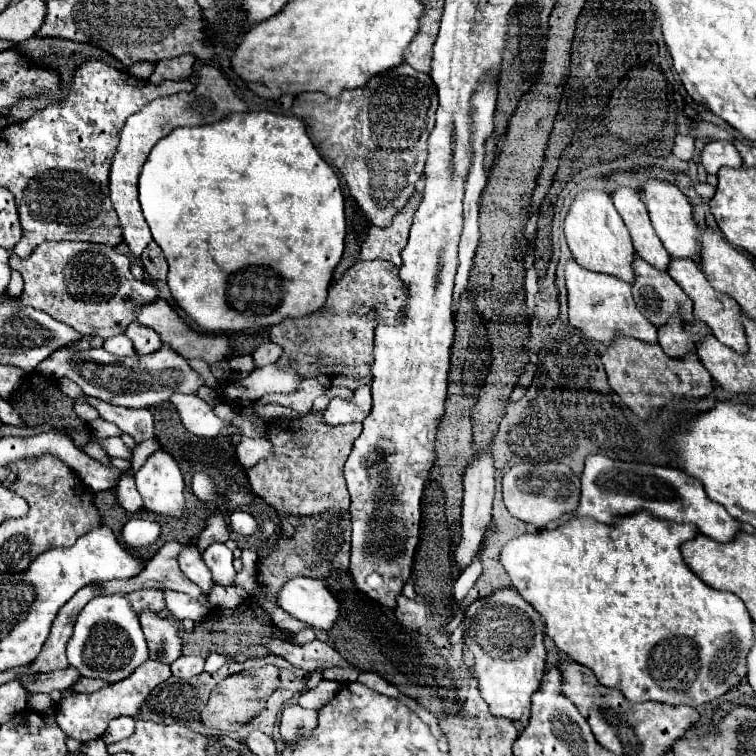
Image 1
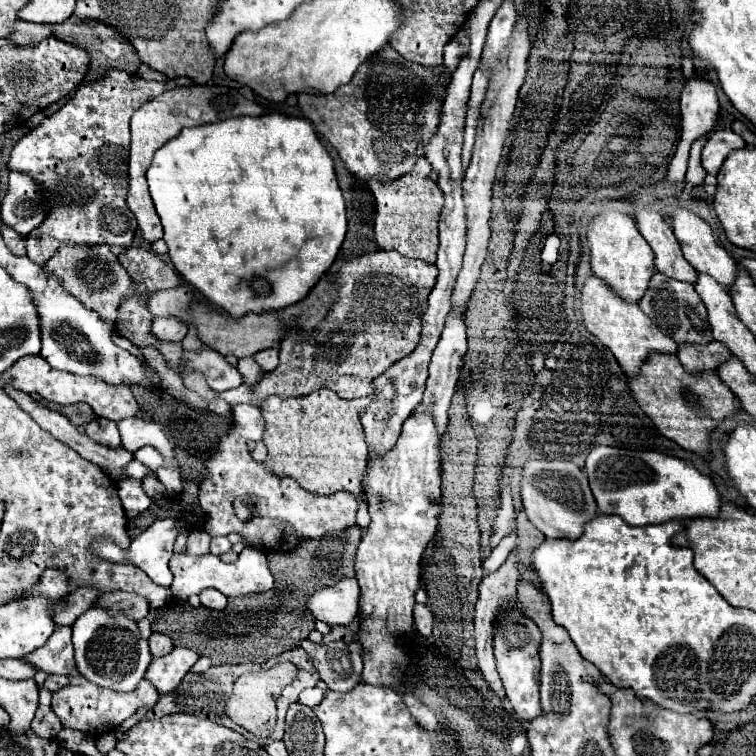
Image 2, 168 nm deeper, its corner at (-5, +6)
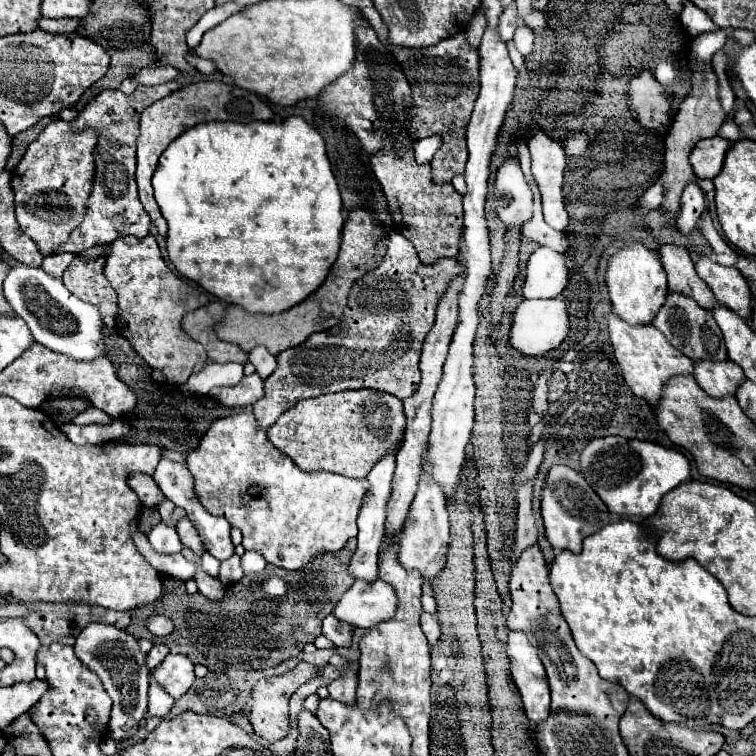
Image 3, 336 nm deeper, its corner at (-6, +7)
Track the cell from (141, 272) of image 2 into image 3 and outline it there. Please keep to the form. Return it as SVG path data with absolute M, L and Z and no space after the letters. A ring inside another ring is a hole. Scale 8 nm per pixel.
M153 235L143 239L117 239L107 257L105 277L119 295L119 321L115 325L117 333L131 343L131 347L145 359L151 369L159 369L169 383L183 385L192 374L194 366L207 359L207 353L203 345L187 337L181 327L181 319L185 313L191 313L209 303L207 291L193 287L167 267Z

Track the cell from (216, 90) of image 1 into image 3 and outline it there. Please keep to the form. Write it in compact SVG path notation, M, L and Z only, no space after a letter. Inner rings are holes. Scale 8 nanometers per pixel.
M197 81L191 85L181 87L179 91L171 93L163 101L147 107L141 115L141 133L137 139L137 185L139 185L139 199L149 213L153 225L157 227L159 235L167 235L167 221L163 219L159 205L153 197L151 177L157 167L161 153L169 147L169 143L179 137L183 131L205 123L205 121L237 121L237 123L251 123L251 121L271 121L273 111L271 107L257 95L241 87L231 87L223 81Z

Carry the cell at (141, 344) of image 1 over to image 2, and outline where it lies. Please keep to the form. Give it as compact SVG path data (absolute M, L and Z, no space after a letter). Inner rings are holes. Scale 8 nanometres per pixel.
M154 318L152 320L152 334L162 342L180 342L186 336L188 328L178 318Z

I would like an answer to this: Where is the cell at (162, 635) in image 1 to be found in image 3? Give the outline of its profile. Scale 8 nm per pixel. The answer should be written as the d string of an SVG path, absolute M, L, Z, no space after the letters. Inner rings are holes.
M153 645L151 651L147 653L147 667L149 667L149 671L157 669L163 663L163 659L167 657L167 653L169 653L167 645Z

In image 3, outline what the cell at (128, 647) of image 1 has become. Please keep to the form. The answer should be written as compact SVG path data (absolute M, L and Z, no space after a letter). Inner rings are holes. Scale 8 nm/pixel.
M95 623L87 625L87 629L83 629L83 633L79 635L79 641L75 643L75 655L99 675L105 691L113 699L111 721L107 727L109 737L115 743L131 739L139 729L139 721L145 717L149 689L149 669L145 665L145 655L139 651L137 641L123 629Z

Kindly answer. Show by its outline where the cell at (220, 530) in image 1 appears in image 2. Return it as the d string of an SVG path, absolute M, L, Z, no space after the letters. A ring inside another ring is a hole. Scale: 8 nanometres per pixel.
M232 406L232 430L220 438L214 458L200 484L200 506L206 512L206 532L212 538L238 532L248 544L262 544L272 550L288 552L300 540L322 538L326 532L342 530L356 524L356 498L352 494L332 494L332 498L318 498L302 490L292 478L274 478L262 462L252 460L248 442L262 438L264 422L256 406Z

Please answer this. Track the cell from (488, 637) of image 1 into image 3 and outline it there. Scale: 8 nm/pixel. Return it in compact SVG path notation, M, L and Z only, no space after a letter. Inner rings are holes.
M509 631L507 655L511 659L511 677L521 693L523 709L531 721L549 717L549 681L537 649L527 641L525 633Z

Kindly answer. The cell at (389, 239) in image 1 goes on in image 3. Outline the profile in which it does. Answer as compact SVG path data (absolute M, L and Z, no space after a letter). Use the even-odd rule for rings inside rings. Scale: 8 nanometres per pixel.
M405 135L393 139L375 153L371 157L371 165L389 201L389 213L393 215L395 227L399 227L399 233L415 245L421 263L429 265L439 257L457 257L463 229L463 207L461 195L453 189L453 185L433 183L431 165L417 165L413 145Z

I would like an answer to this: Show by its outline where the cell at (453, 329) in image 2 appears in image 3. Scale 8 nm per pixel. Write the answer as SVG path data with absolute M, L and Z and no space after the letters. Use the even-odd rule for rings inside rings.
M421 473L421 483L417 489L417 495L409 507L407 519L403 523L403 531L399 535L399 551L397 551L397 561L407 569L407 571L419 571L423 577L423 583L431 587L431 581L441 573L447 561L447 549L449 549L449 515L445 507L445 497L443 491L427 477L427 473Z

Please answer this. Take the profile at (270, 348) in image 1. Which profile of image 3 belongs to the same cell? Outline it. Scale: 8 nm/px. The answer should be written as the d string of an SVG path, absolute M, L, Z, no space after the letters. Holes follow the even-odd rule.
M255 347L249 353L249 361L255 365L255 369L257 369L257 373L259 373L261 379L267 379L275 371L275 367L277 367L275 357L265 347Z

